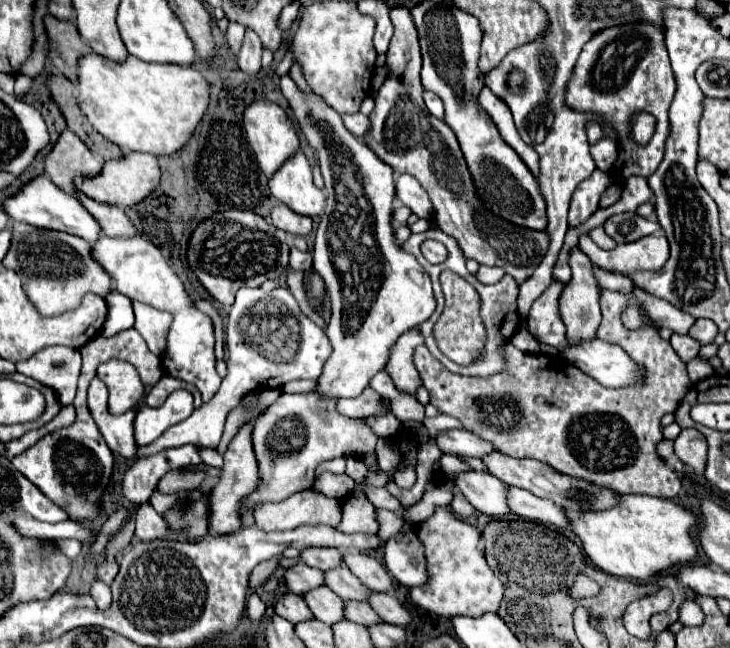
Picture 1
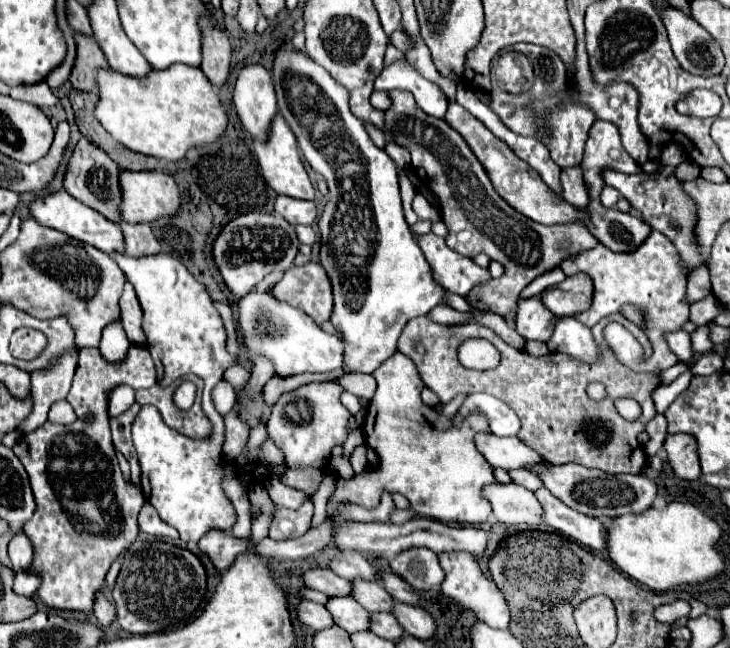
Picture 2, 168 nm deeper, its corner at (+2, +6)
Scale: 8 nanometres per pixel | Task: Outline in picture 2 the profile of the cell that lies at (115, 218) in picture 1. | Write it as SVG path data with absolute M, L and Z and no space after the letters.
M119 221L121 233L123 233L123 243L125 243L125 253L127 255L153 255L159 253L159 241L153 235L151 227L147 223L127 223Z

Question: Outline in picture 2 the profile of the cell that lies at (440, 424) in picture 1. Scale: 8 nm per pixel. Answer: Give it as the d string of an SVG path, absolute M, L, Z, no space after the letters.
M475 393L469 395L463 405L459 407L459 411L453 415L453 423L461 423L467 419L467 415L471 413L481 413L485 415L491 433L495 435L505 435L505 437L513 437L519 431L519 417L515 415L515 411L511 411L503 401L487 395L487 393Z

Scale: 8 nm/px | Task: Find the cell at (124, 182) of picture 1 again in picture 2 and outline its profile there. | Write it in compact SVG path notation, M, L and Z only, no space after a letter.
M121 171L119 173L121 185L121 205L119 213L123 221L129 223L151 223L159 217L175 215L179 211L179 189L171 175L163 171Z

